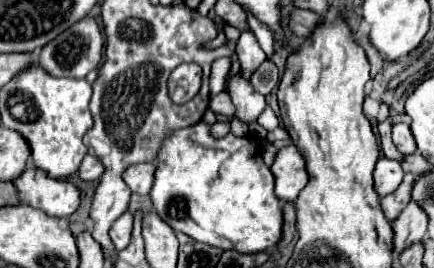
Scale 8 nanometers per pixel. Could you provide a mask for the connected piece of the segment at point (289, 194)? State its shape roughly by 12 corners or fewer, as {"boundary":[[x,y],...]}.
{"boundary":[[294,144],[276,152],[270,170],[276,196],[294,200],[308,184],[306,162]]}

